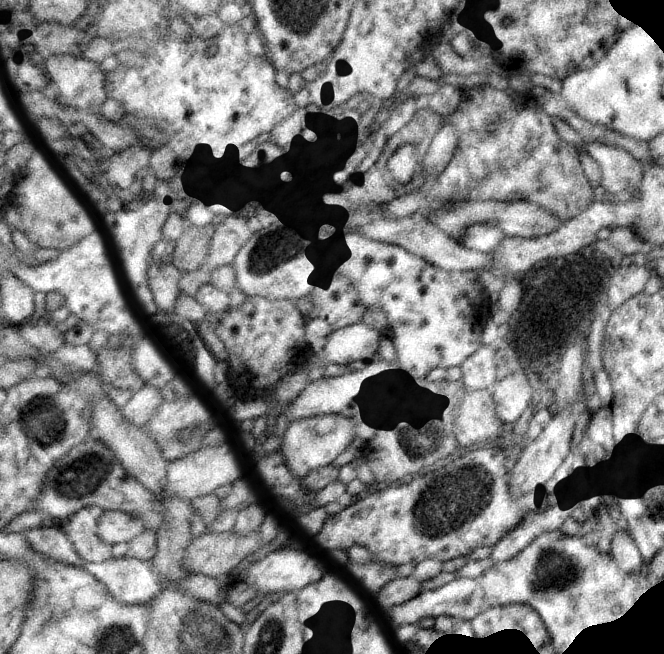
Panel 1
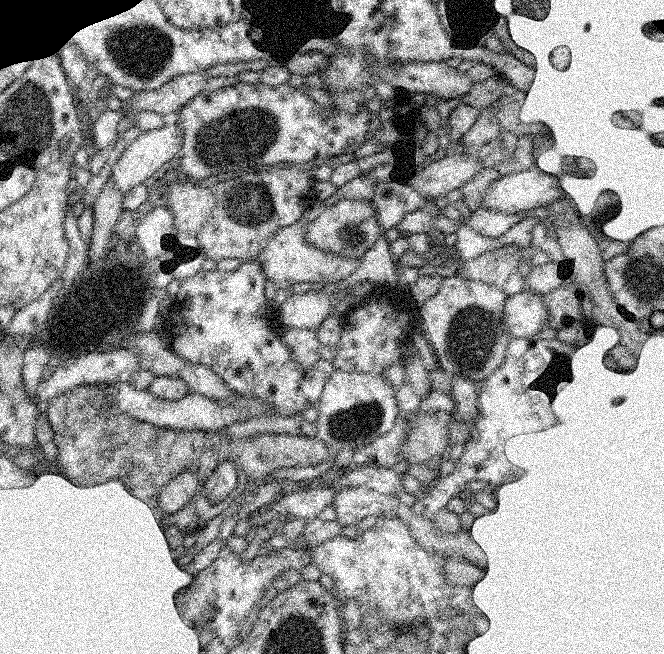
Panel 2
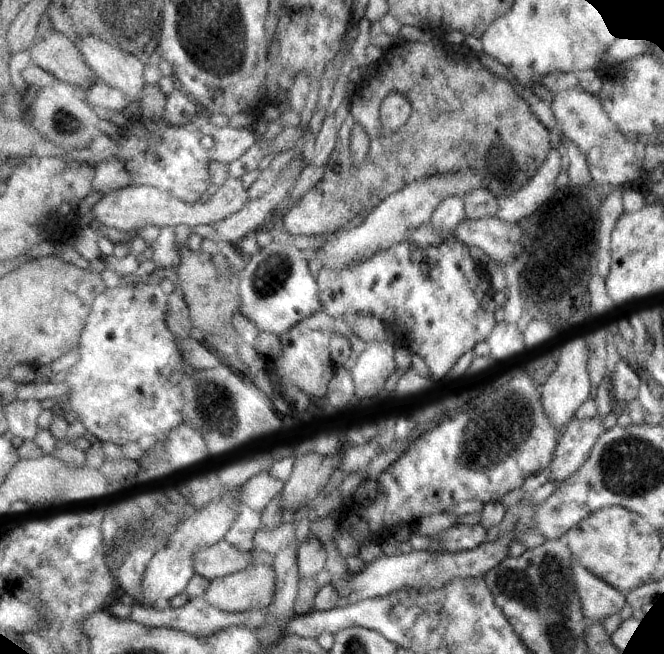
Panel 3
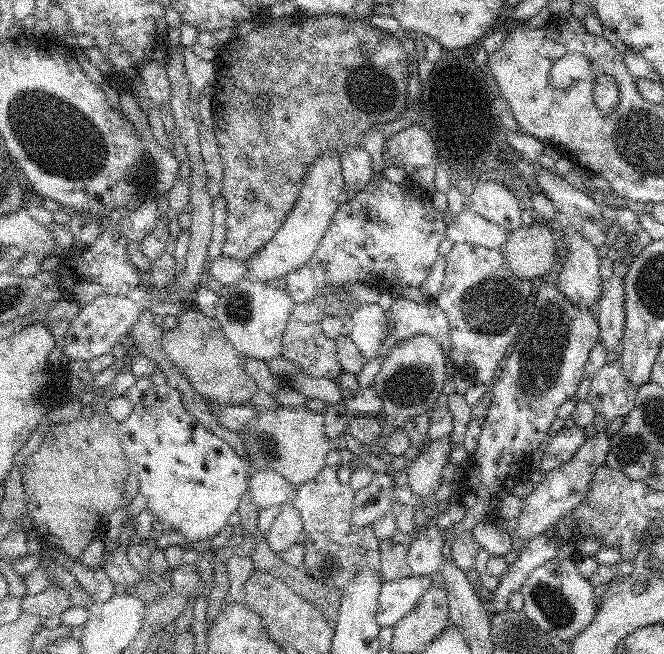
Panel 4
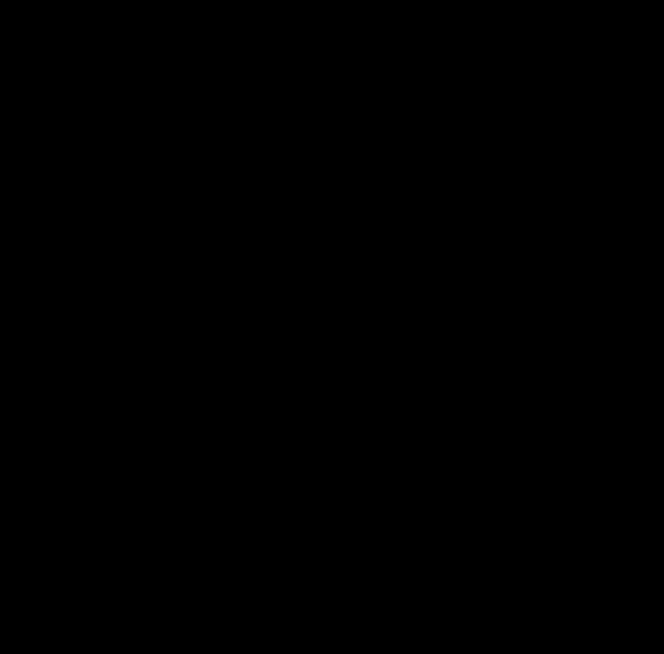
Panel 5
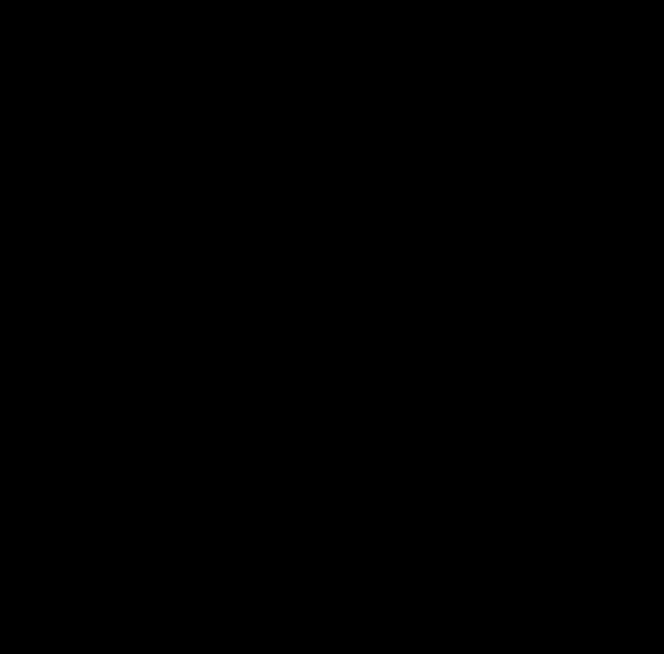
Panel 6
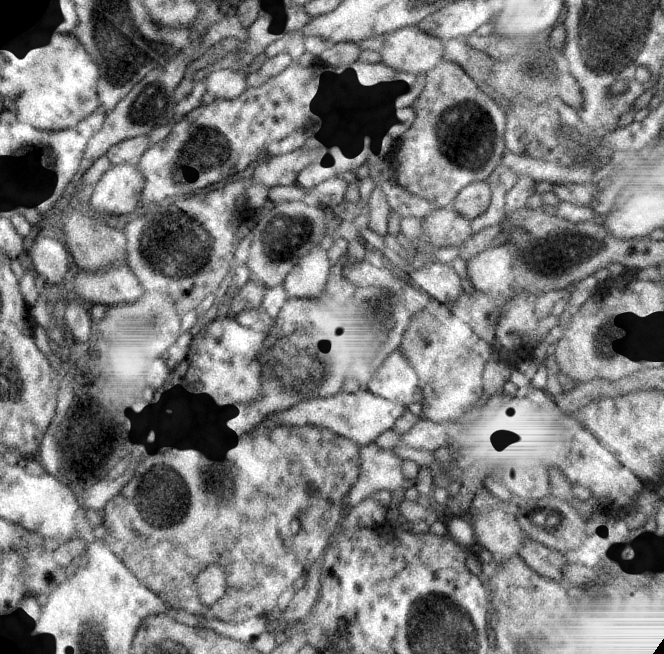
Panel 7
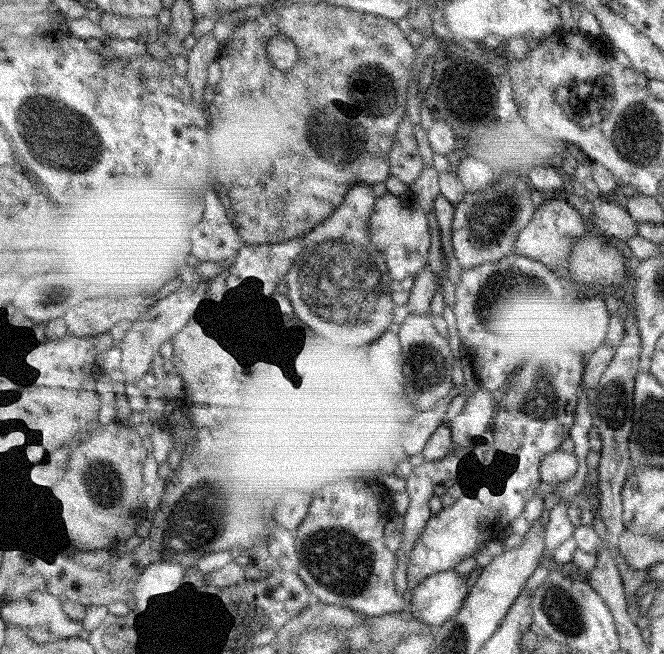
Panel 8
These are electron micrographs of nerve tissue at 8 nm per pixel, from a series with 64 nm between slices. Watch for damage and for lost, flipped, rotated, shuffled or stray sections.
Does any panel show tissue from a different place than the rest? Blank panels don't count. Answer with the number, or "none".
none

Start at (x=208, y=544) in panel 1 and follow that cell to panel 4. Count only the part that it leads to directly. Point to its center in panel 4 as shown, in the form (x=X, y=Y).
(x=412, y=635)

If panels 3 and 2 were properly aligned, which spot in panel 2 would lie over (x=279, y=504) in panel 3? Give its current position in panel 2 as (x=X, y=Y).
(x=469, y=168)

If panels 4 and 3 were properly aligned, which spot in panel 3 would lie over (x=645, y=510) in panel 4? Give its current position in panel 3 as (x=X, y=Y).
(x=488, y=644)

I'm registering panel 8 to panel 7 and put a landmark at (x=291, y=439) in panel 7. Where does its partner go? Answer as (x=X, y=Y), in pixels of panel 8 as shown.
(x=300, y=212)

